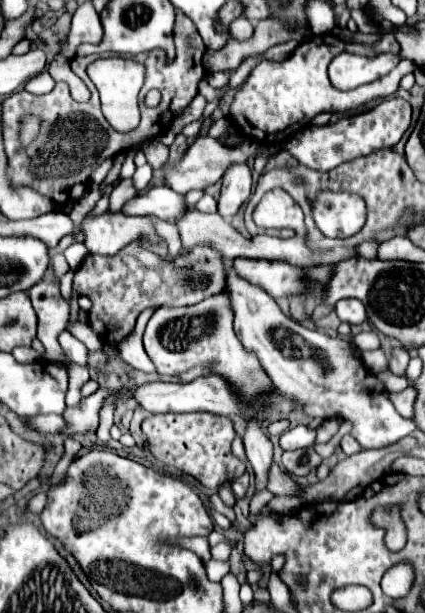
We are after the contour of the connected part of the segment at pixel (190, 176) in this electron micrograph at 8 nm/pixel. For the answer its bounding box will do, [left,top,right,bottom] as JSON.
[165,135,259,193]

